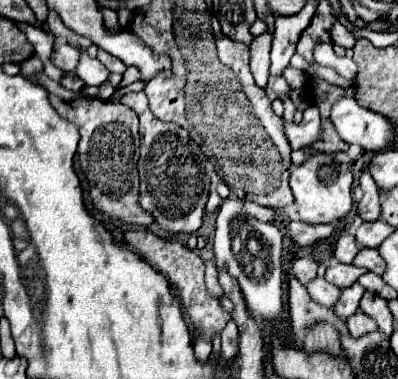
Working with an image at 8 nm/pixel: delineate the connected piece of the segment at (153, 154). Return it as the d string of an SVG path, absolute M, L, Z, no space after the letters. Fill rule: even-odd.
M143 92L123 94L119 102L133 108L141 120L141 126L139 126L141 158L137 168L141 178L139 202L143 210L151 212L155 216L155 222L167 234L197 232L203 224L205 202L207 202L209 186L211 186L211 180L205 170L205 158L201 154L199 144L193 142L189 132L181 128L179 124L157 120L149 110L147 96Z

